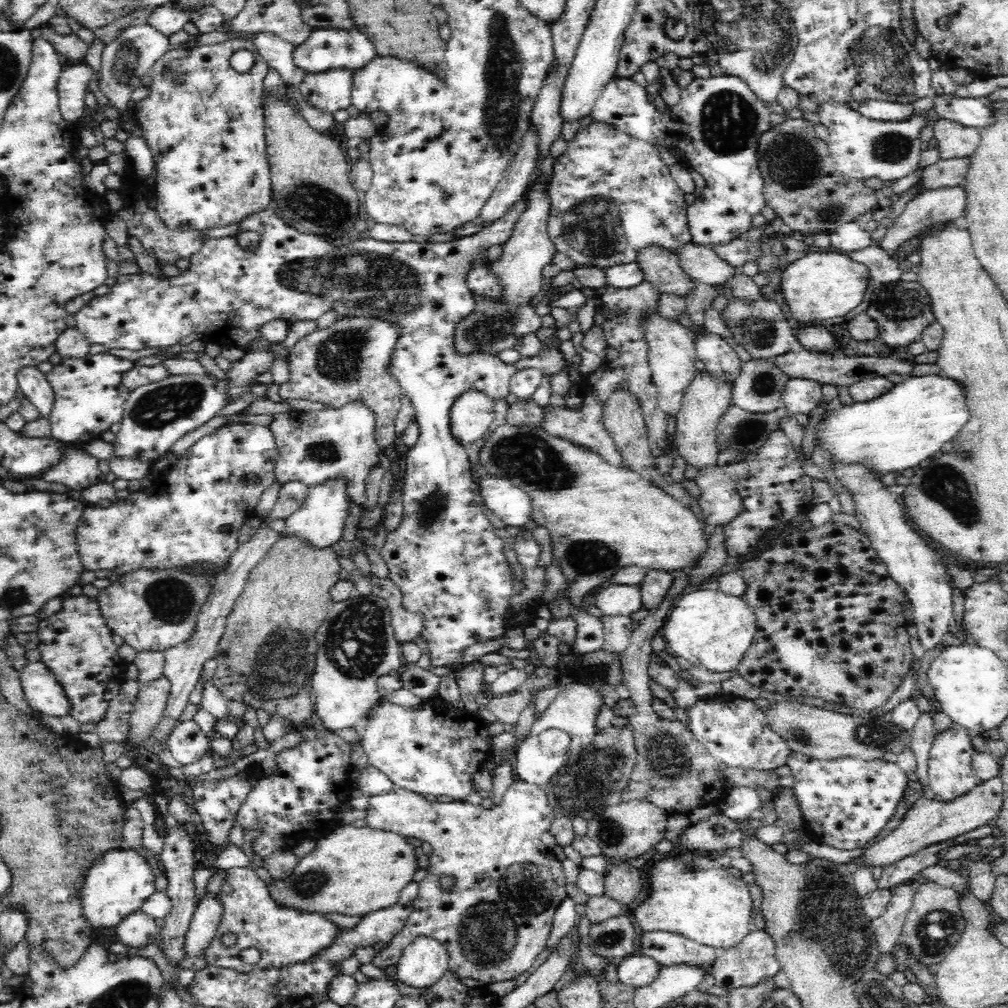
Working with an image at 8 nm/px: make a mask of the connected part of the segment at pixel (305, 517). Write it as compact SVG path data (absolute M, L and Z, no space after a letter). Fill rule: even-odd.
M328 480L321 485L308 487L308 498L302 504L302 508L295 514L285 518L285 529L280 536L288 535L302 539L304 543L310 543L310 547L323 549L332 547L342 539L342 530L346 526L346 518L350 514L351 499L348 495L346 483L343 480Z

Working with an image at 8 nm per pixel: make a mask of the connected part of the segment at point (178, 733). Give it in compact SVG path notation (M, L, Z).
M194 720L180 721L173 728L168 745L172 756L183 765L196 762L211 750L210 739Z

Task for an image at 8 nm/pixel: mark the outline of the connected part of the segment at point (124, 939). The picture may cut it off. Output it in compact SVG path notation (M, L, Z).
M141 909L126 916L116 928L118 941L126 947L142 948L156 941L158 927L155 919Z

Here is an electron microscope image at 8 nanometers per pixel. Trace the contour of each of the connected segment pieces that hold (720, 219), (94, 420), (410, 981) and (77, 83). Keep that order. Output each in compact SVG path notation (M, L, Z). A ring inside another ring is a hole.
M720 75L709 78L695 78L687 88L682 89L679 104L672 108L674 120L662 120L662 114L656 114L654 104L646 102L646 90L631 77L614 77L602 90L594 104L591 116L594 121L608 123L636 139L652 145L662 144L676 156L683 166L690 165L705 178L706 186L696 200L696 206L687 211L692 242L706 247L716 247L738 239L741 234L752 228L752 216L760 213L766 199L763 195L764 182L758 168L758 140L763 132L770 130L771 110L760 101L752 90L736 76Z
M110 353L66 358L46 374L54 391L54 406L49 414L51 437L64 443L89 443L101 439L112 424L120 422L130 390L122 384L126 371L134 368L132 360Z
M424 936L416 937L409 946L404 948L400 961L396 964L398 972L395 978L408 986L428 989L439 982L449 970L449 959L446 948L443 948L436 939Z
M87 63L70 64L58 77L59 109L64 119L76 125L85 107L85 94L89 89L92 69Z

